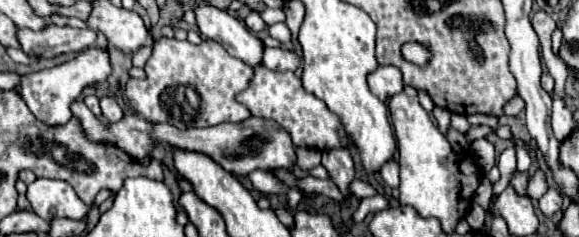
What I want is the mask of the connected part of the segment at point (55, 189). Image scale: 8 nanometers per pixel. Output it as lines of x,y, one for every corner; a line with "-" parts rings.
37,179
29,185
27,199
31,201
33,211
45,221
55,217
81,221
91,211
91,205
85,205
69,183
57,179

